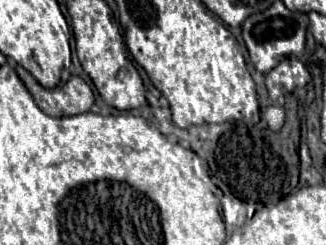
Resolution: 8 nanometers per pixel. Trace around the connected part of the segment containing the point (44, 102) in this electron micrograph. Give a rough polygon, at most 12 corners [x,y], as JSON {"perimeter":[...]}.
{"perimeter":[[22,66],[16,72],[48,116],[82,114],[94,104],[78,76],[48,90]]}

